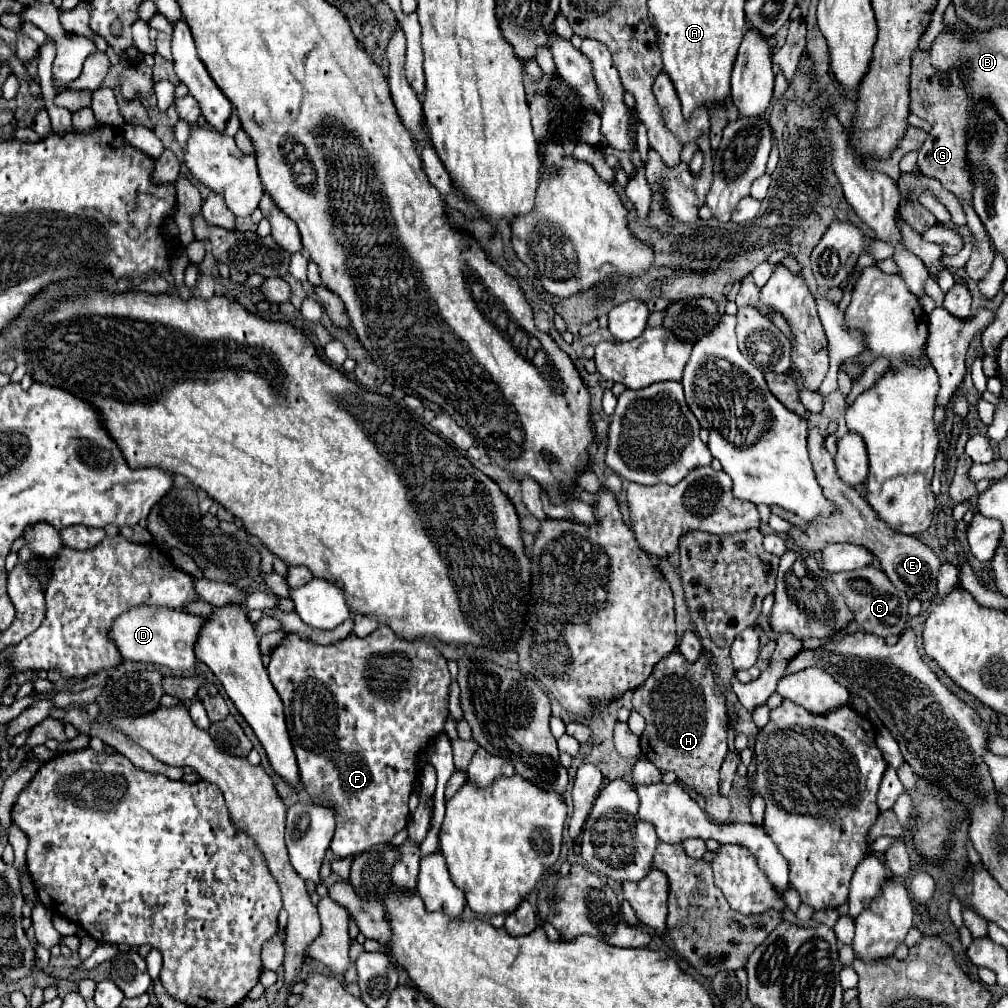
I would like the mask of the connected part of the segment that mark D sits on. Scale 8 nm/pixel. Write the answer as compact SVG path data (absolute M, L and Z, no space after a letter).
M136 606L120 614L112 622L108 636L126 660L154 662L154 664L168 666L172 670L188 670L188 668L194 668L194 662L196 662L194 642L198 640L198 632L202 624L204 624L202 616L194 616L182 610Z

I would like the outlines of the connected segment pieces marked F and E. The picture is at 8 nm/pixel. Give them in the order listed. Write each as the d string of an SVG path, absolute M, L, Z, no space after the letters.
M376 630L374 634L370 634L368 638L356 638L354 634L350 634L346 640L338 640L330 646L320 646L316 642L304 640L296 634L286 634L282 638L282 642L272 650L270 656L270 664L268 664L268 674L270 674L270 682L274 684L276 692L280 694L280 700L284 704L284 716L286 716L286 726L288 726L288 734L290 734L290 742L294 746L294 754L298 760L298 772L300 772L300 782L304 786L304 790L310 794L310 798L316 804L326 804L336 812L336 834L332 838L330 850L340 856L360 856L362 852L366 852L370 846L376 844L384 844L388 842L394 834L398 834L402 828L406 828L408 818L410 818L410 810L408 810L408 798L414 786L414 780L418 776L418 754L428 746L428 742L432 738L436 738L438 734L442 734L442 726L444 726L444 718L448 714L448 684L450 684L450 672L446 666L444 656L440 654L440 650L436 646L432 646L426 640L404 640L400 636L396 636L394 632L384 632L384 630Z
M818 430L808 432L808 452L810 452L810 460L812 460L812 466L816 472L816 480L818 480L824 496L828 496L828 500L832 500L832 504L836 504L836 508L840 508L840 512L836 512L836 516L832 516L832 520L824 520L824 524L808 524L808 530L788 530L786 534L792 538L792 542L804 552L820 552L826 544L831 543L860 544L876 556L876 560L880 562L880 568L884 570L888 580L892 580L892 584L896 584L896 588L906 592L906 596L910 600L912 598L916 598L920 602L932 600L936 596L936 582L938 582L936 576L938 576L938 570L942 564L940 558L934 554L934 550L928 548L918 538L902 536L902 534L894 532L892 528L888 528L882 520L878 520L878 516L866 504L866 500L836 476L834 460L828 454L828 450L824 446L824 438Z

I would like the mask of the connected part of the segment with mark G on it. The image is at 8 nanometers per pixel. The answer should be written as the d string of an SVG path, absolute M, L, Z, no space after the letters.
M916 48L912 60L912 76L910 76L910 112L932 124L932 132L928 134L922 148L918 150L918 166L928 178L940 180L944 188L956 194L960 204L966 204L972 198L972 172L966 152L968 108L970 108L970 100L960 78L954 74L950 76L948 86L940 86L938 72L930 64L928 50Z

